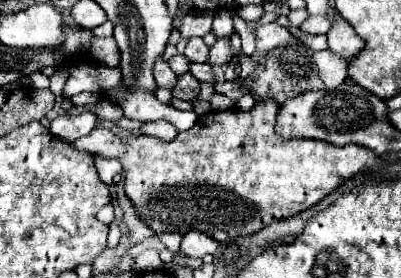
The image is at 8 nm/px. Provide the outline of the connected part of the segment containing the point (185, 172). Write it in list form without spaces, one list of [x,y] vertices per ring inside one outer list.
[[[265,99],[257,101],[251,111],[211,111],[199,117],[189,131],[179,133],[169,143],[147,135],[131,135],[127,139],[119,139],[109,129],[95,127],[87,137],[77,139],[73,145],[95,155],[115,157],[121,161],[125,171],[123,191],[135,207],[137,215],[153,229],[155,235],[185,235],[185,231],[201,231],[215,241],[225,243],[239,235],[251,235],[273,221],[287,219],[307,207],[313,207],[329,191],[337,189],[343,179],[349,179],[363,169],[381,169],[381,161],[375,157],[375,153],[365,147],[355,147],[353,143],[345,147],[333,147],[333,143],[321,143],[315,139],[281,139],[275,133],[279,107],[281,105],[275,99]]]

